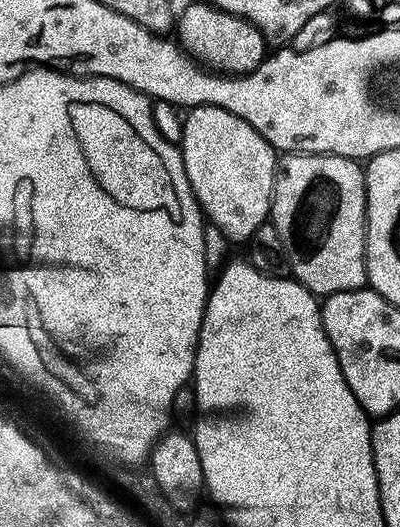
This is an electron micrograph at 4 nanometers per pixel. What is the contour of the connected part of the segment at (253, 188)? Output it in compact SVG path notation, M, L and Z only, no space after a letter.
M194 105L188 110L185 126L181 129L179 148L187 171L187 179L193 188L193 196L201 206L202 214L208 224L213 225L229 241L248 242L260 225L266 224L271 217L273 204L273 185L279 172L279 153L273 148L251 123L239 119L231 111L214 105Z

